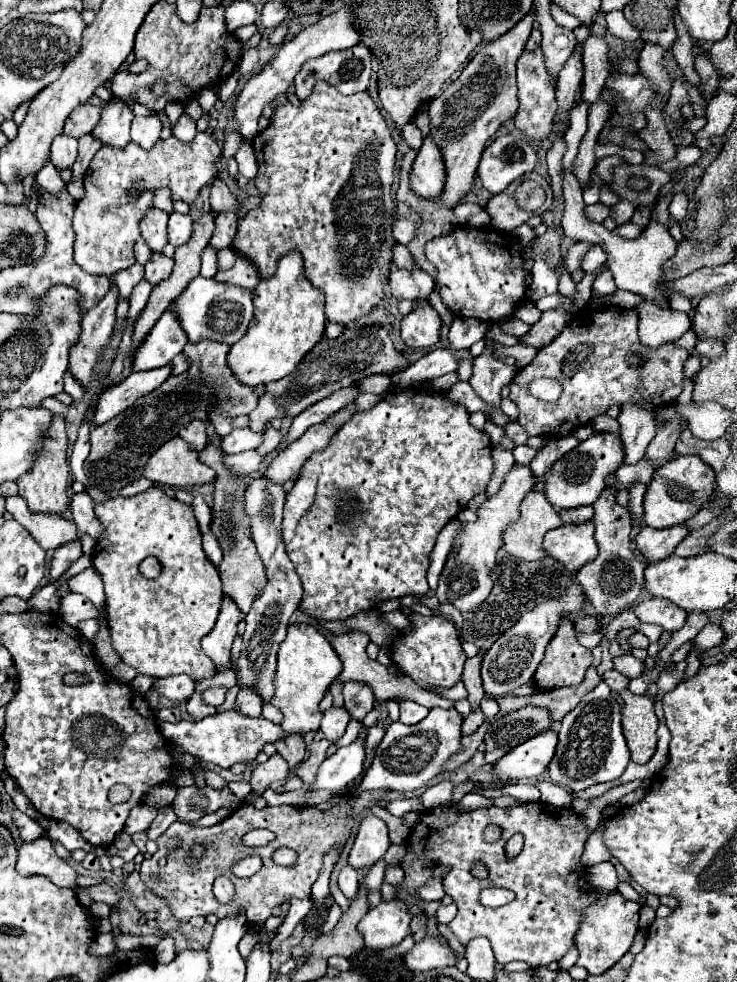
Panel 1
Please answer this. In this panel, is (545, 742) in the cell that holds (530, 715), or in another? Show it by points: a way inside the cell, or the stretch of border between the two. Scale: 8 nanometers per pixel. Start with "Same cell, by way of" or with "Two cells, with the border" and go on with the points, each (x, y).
Two cells, with the border (492, 764), (504, 757), (508, 751), (520, 745), (520, 743), (524, 743), (524, 741), (528, 741), (528, 739), (556, 727)

